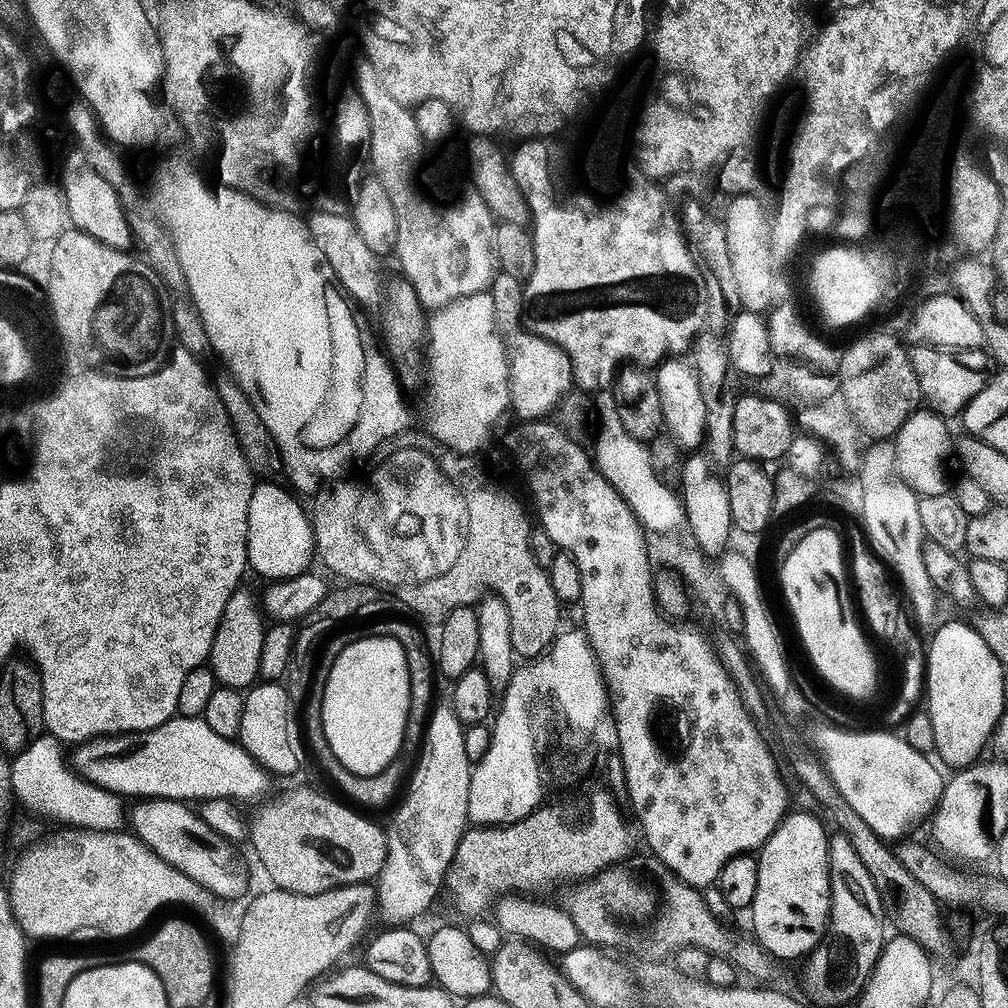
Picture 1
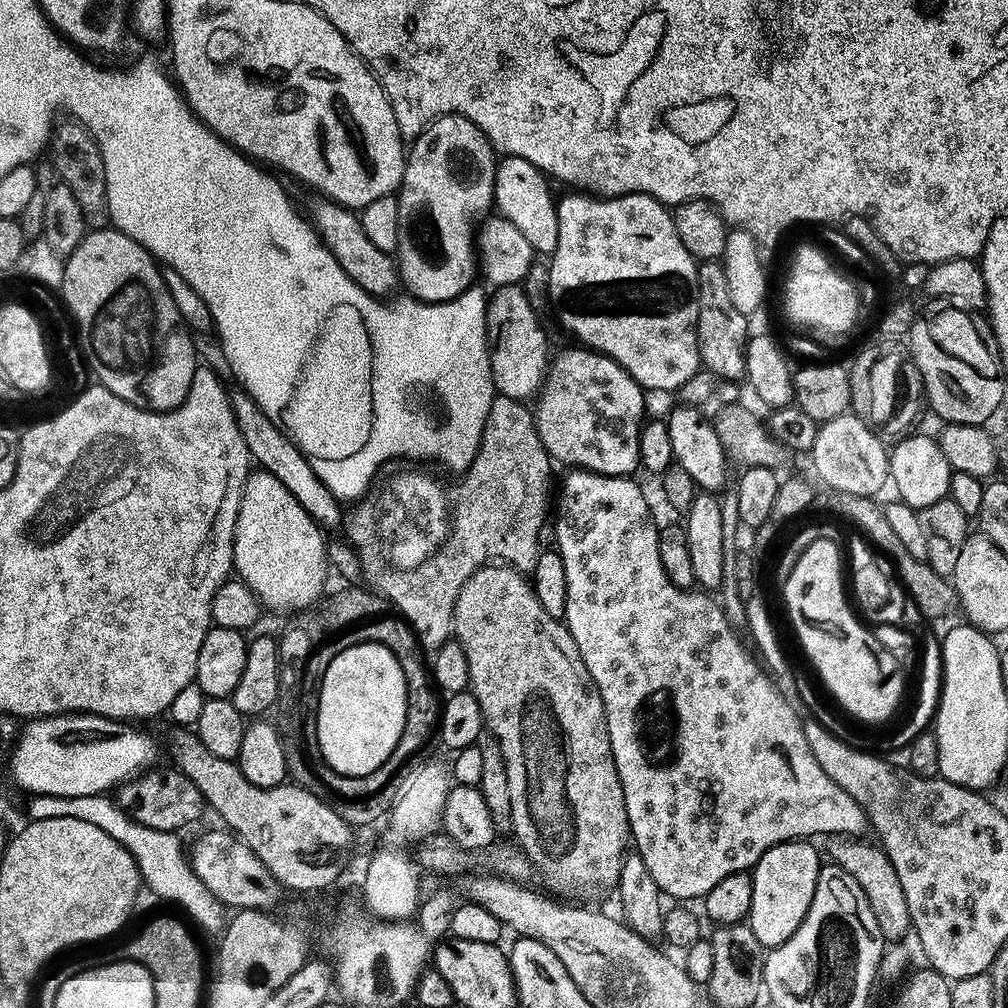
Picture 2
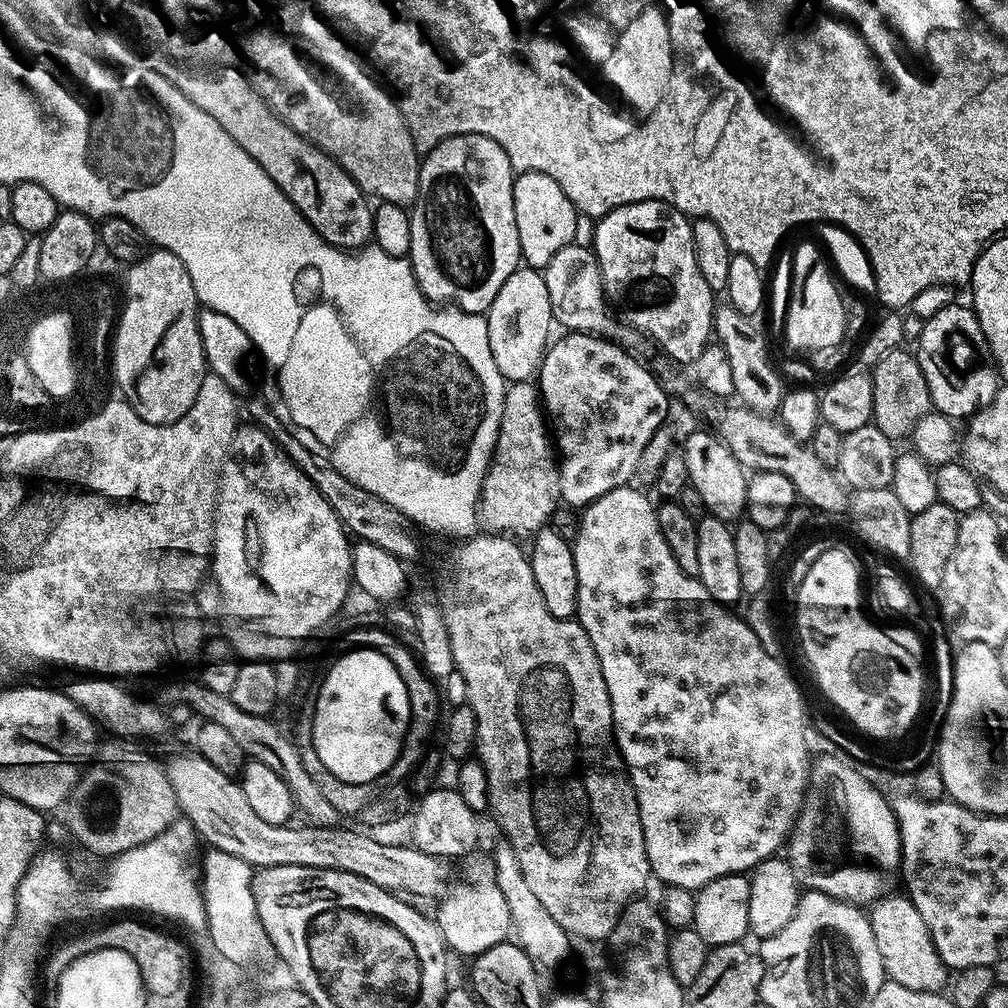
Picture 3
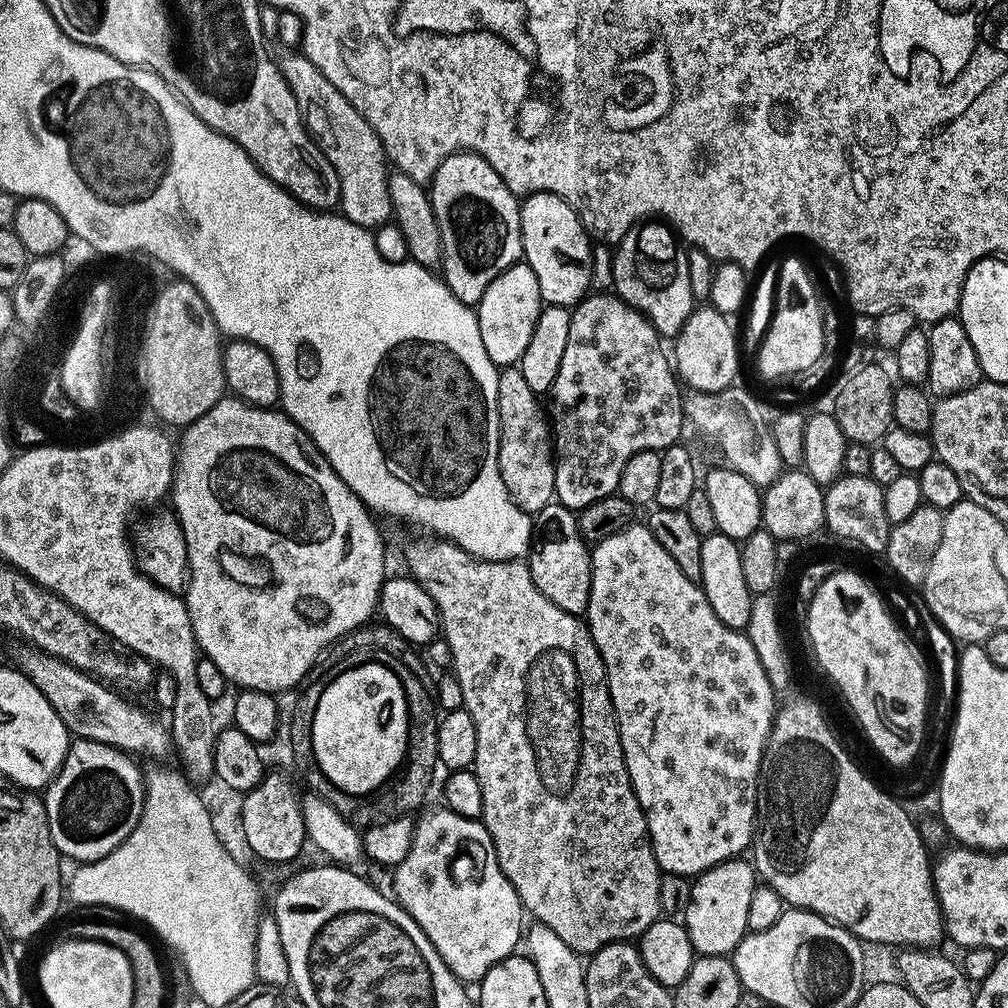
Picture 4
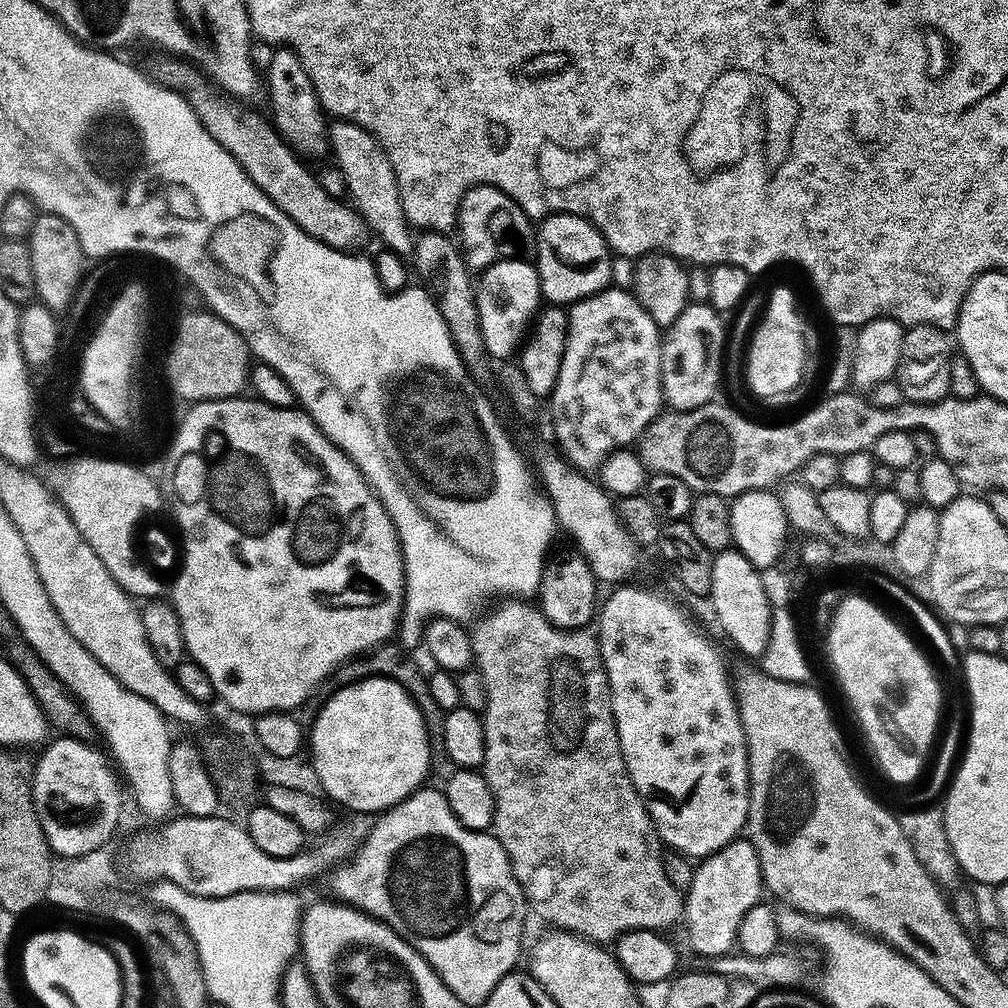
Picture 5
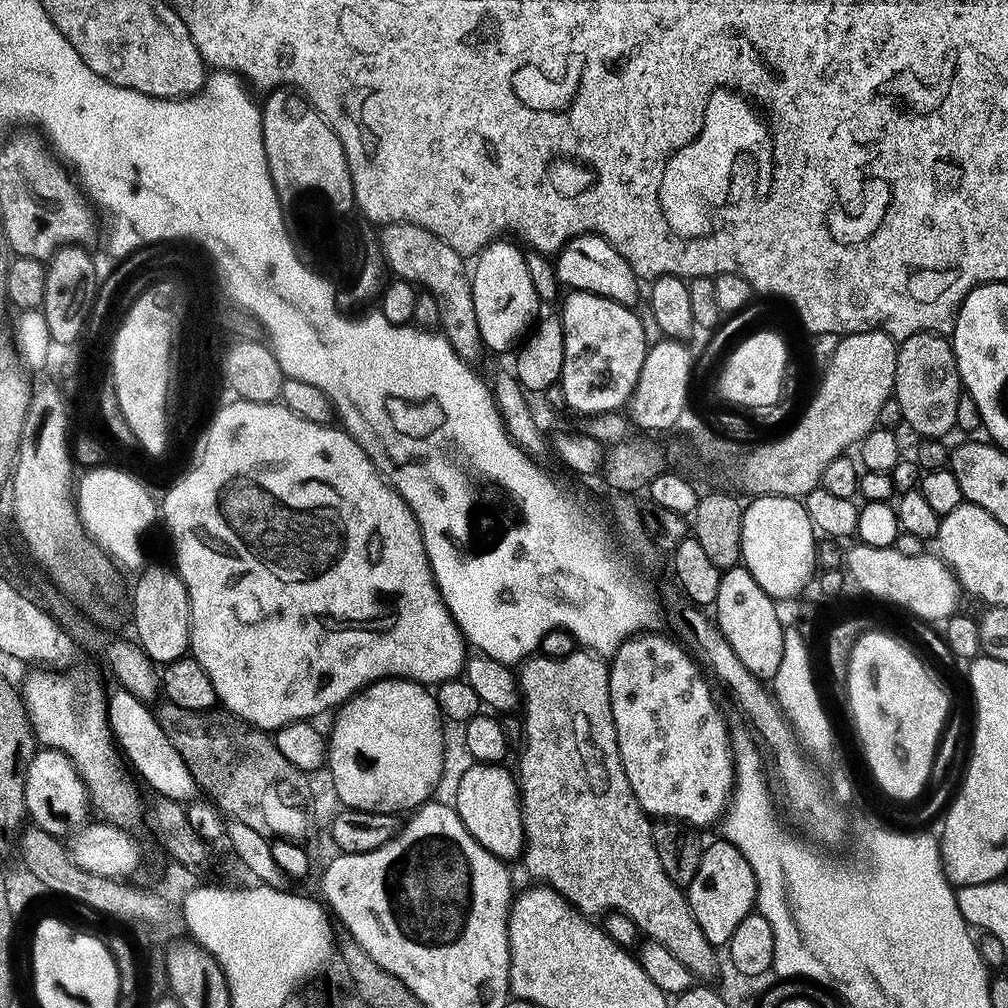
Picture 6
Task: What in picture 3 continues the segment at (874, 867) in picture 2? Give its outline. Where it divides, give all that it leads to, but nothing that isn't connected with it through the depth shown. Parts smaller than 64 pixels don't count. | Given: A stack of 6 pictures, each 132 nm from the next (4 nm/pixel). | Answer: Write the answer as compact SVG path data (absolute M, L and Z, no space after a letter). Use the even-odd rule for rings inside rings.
M885 894L870 908L874 942L878 942L878 954L882 954L885 977L910 990L943 993L950 984L950 969L942 962L922 914L907 894L892 895Z

